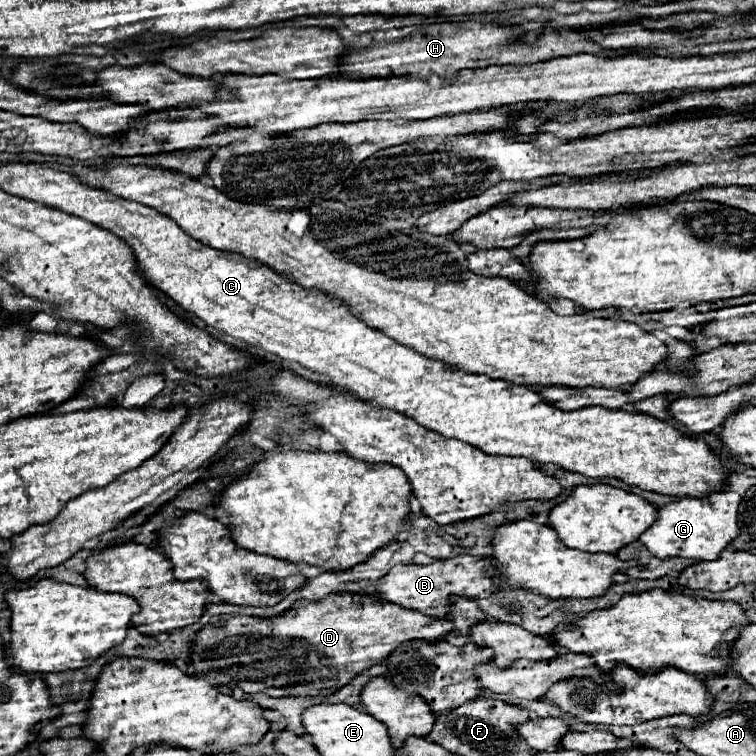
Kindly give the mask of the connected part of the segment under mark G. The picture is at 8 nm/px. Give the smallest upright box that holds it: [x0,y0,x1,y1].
[640,491,742,561]

